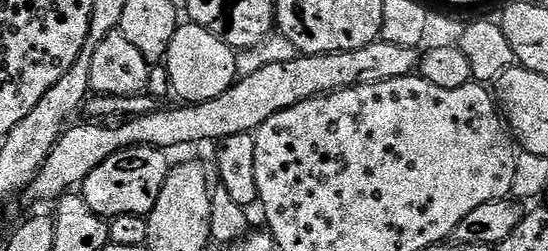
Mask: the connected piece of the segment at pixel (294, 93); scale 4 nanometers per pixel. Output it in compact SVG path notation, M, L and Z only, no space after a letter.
M379 39L356 51L297 55L286 63L260 67L260 71L252 75L239 76L234 85L224 91L224 95L216 95L216 99L208 99L204 103L182 103L177 106L179 109L159 107L154 113L132 117L121 123L71 124L56 147L52 147L36 179L32 179L27 187L25 200L57 202L65 193L77 190L88 175L104 163L104 159L112 159L112 155L122 149L150 145L153 149L171 151L181 145L198 145L201 141L226 143L232 135L254 133L265 121L272 119L272 115L288 107L296 107L296 103L304 103L338 89L351 89L354 85L375 85L381 81L409 77L417 70L419 60L417 48Z

